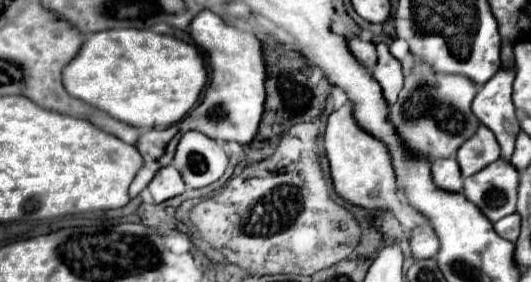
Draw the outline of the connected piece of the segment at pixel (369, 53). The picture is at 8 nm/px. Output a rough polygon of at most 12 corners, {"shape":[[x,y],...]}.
{"shape":[[351,39],[353,55],[373,71],[377,53],[371,41]]}

